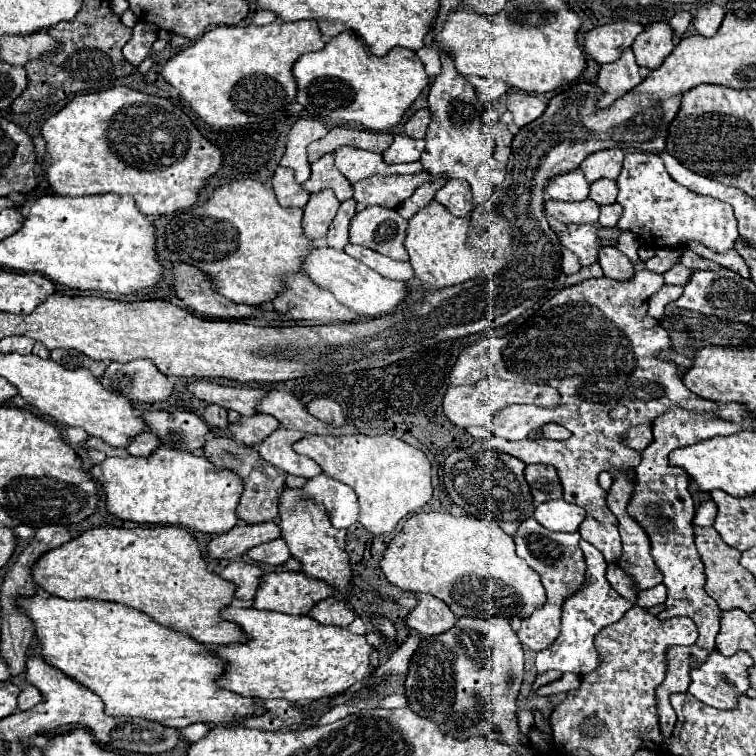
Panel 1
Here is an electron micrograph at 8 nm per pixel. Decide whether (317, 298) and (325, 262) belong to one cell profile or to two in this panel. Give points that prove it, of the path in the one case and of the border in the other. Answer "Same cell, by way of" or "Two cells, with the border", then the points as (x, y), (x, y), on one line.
Two cells, with the border (300, 273), (308, 277), (314, 285), (330, 291), (342, 305), (353, 309), (361, 318)

